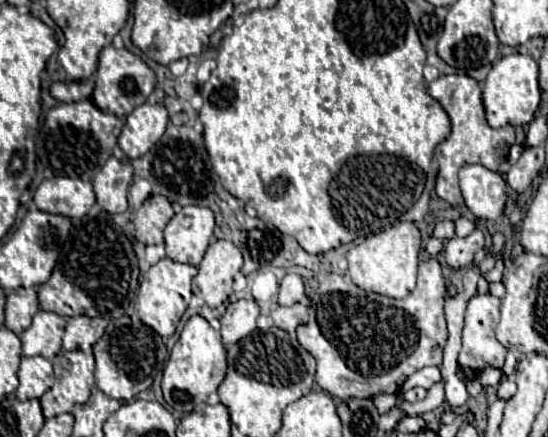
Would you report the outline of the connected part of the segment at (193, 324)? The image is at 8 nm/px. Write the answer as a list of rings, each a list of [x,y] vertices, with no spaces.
[[[200,315],[190,317],[180,333],[180,339],[172,347],[170,359],[164,367],[162,375],[164,401],[180,413],[190,413],[198,405],[206,403],[208,395],[218,389],[224,377],[226,377],[226,349],[222,345],[220,333],[214,331],[204,317]]]

